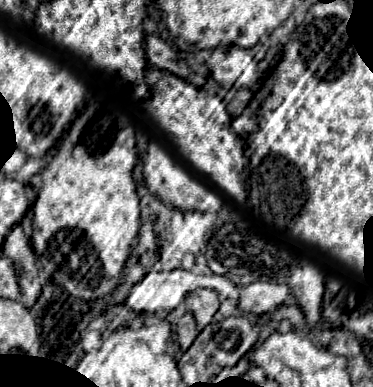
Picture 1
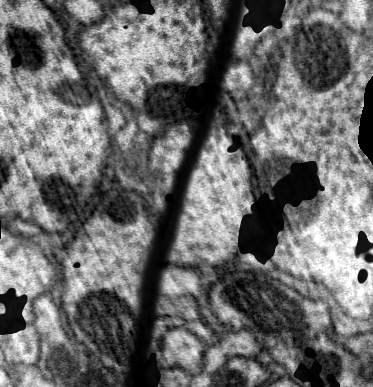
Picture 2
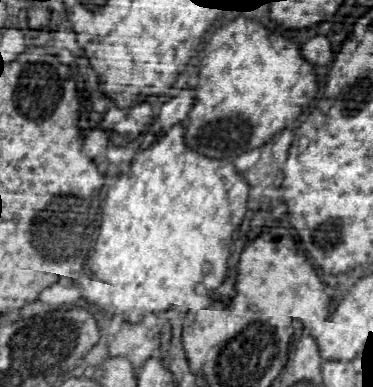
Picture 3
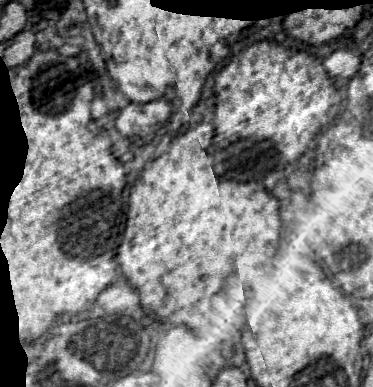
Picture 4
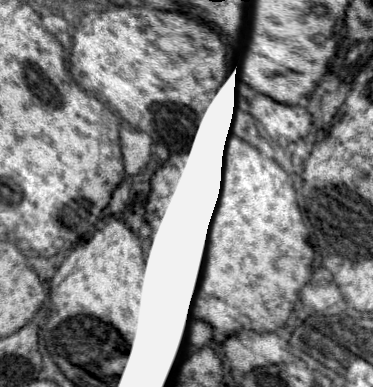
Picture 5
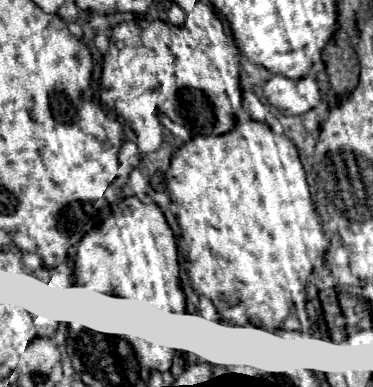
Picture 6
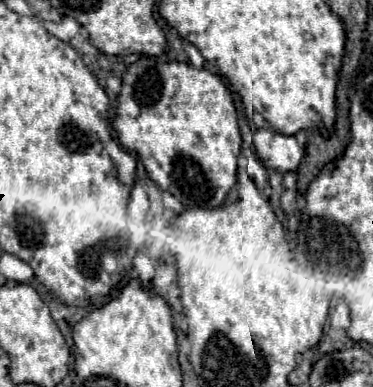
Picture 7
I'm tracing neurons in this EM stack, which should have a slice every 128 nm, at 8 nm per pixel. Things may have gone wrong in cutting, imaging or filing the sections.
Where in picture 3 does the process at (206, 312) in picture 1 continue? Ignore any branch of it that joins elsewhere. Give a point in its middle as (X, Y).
(155, 385)

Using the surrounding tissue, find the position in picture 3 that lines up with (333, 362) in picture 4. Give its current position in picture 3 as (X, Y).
(259, 340)

